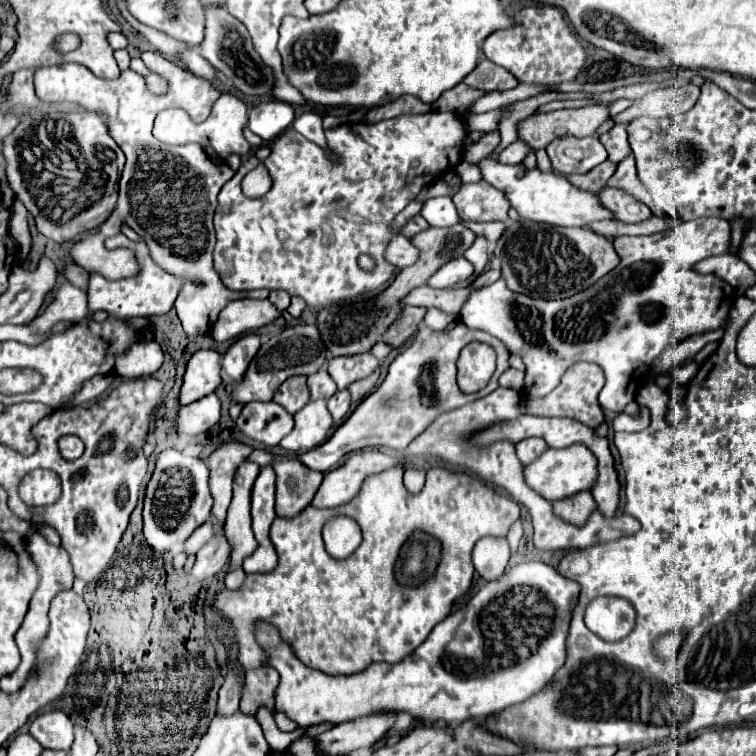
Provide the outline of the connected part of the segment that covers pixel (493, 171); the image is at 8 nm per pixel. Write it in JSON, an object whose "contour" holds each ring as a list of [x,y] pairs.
{"contour":[[[483,158],[479,162],[479,168],[483,174],[483,180],[489,182],[491,186],[499,188],[507,196],[511,208],[515,208],[523,220],[543,222],[543,224],[551,224],[551,226],[585,226],[595,220],[611,218],[611,212],[601,206],[601,202],[595,194],[579,190],[561,174],[541,172],[537,168],[527,170],[523,164],[507,166],[507,164],[499,164],[495,160],[487,160],[487,158]]]}

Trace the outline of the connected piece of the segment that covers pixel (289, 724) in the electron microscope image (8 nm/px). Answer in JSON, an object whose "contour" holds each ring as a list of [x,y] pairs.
{"contour":[[[273,712],[273,714],[275,714],[275,720],[279,724],[279,730],[283,730],[283,732],[297,730],[297,724],[293,724],[293,720],[285,712]]]}

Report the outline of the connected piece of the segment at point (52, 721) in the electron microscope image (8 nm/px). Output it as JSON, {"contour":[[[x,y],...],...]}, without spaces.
{"contour":[[[53,710],[47,714],[41,714],[33,720],[29,728],[31,736],[49,750],[71,750],[75,734],[73,734],[73,724],[67,718],[67,714]]]}

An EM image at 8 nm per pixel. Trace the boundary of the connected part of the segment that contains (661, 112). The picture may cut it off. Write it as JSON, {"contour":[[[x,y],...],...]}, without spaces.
{"contour":[[[683,86],[683,88],[657,88],[639,100],[639,108],[645,116],[663,118],[687,112],[699,98],[699,86]]]}

